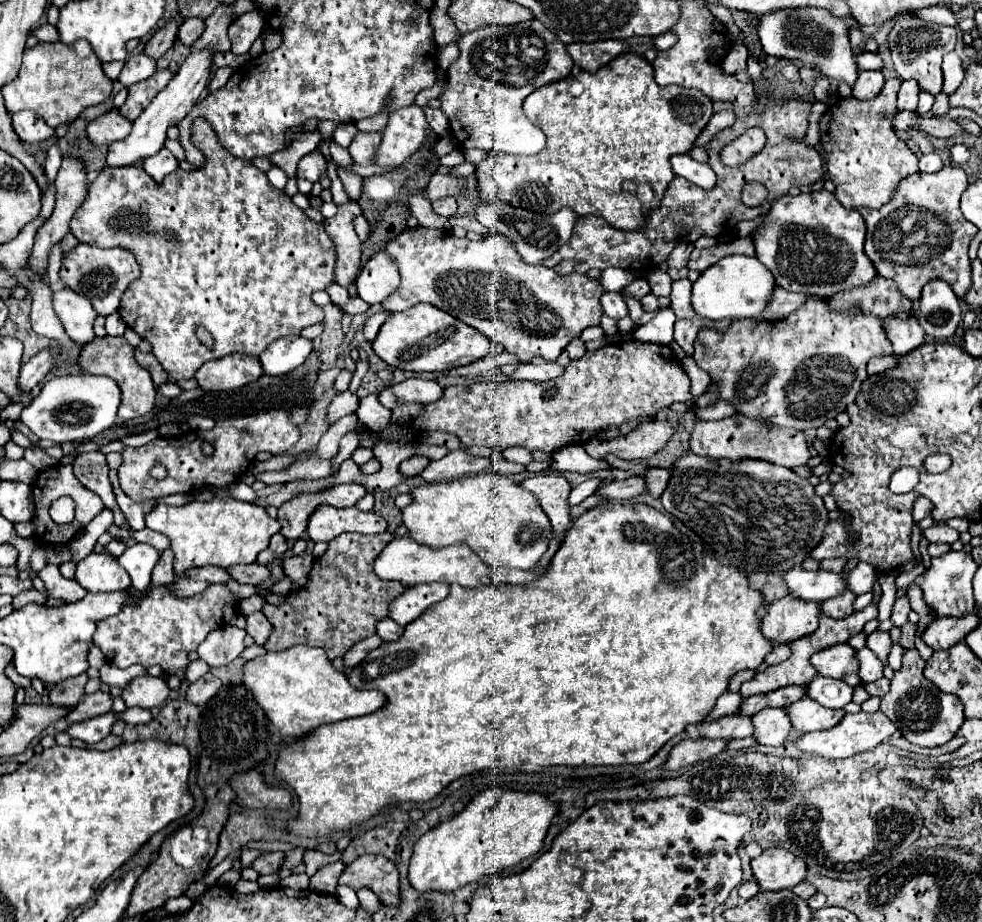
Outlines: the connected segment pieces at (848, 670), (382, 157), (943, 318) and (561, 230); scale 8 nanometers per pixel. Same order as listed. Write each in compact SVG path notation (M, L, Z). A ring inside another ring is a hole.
M839 643L833 647L821 649L821 651L813 653L809 661L817 669L817 673L823 677L845 681L851 687L861 683L859 675L857 675L859 661L855 659L855 649L849 647L847 643Z
M417 105L403 107L401 111L395 111L389 115L389 125L383 131L383 141L377 151L375 163L377 165L401 165L405 159L409 159L409 155L413 155L417 149L421 149L425 139L429 139L431 135L433 135L433 129L427 123L423 109Z
M935 279L923 287L917 319L935 341L947 341L955 333L961 321L961 307L957 295L945 281Z
M481 203L475 207L475 217L491 231L509 237L515 243L515 249L521 255L521 259L525 259L525 263L529 265L541 263L543 259L553 255L561 245L565 245L571 239L573 227L577 223L577 215L569 207L553 215L541 215L541 213L531 213L527 209L511 207L507 203Z

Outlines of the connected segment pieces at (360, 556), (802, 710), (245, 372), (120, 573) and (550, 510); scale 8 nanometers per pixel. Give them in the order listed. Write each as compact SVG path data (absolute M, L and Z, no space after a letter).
M389 531L379 535L343 533L329 543L323 557L315 559L309 583L297 593L289 593L283 605L265 605L263 613L273 623L273 633L265 643L267 651L305 643L325 649L327 657L343 657L349 647L375 633L377 621L389 615L389 605L405 587L397 581L381 581L373 571L373 559L393 539Z
M803 697L797 703L787 707L787 715L789 715L795 731L809 733L809 731L831 729L833 725L837 725L837 721L843 719L845 711L843 709L829 709L809 697Z
M227 355L203 363L197 369L195 379L197 379L197 387L203 389L203 393L215 393L215 391L237 389L241 385L257 381L261 375L263 369L257 357Z
M89 553L77 563L75 581L89 593L125 591L131 587L125 569L115 559L101 553Z
M533 475L521 483L521 487L533 491L539 499L541 509L547 513L551 527L555 533L565 533L571 525L569 519L569 503L567 495L571 491L571 485L561 475Z

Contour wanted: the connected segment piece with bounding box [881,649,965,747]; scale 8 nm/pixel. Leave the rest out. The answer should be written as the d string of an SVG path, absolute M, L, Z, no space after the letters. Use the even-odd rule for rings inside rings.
M907 649L903 655L903 667L895 671L895 677L891 679L891 691L881 697L881 711L897 725L907 741L921 747L937 747L955 737L965 721L965 715L961 701L955 695L937 691L937 687L923 677L923 669L925 661L921 659L919 651Z

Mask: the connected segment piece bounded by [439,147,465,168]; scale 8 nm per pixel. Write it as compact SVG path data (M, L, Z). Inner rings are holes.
M455 147L451 153L443 156L439 162L441 165L444 165L449 168L453 168L456 165L459 165L465 161L465 157L463 157L463 153L461 153L461 149L459 147Z

